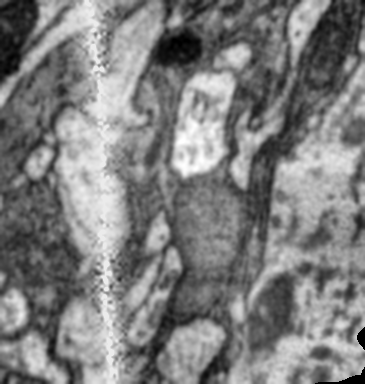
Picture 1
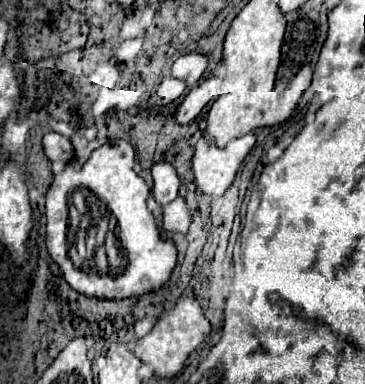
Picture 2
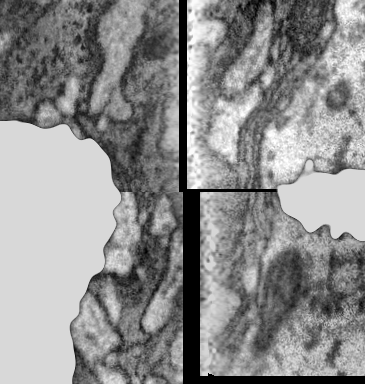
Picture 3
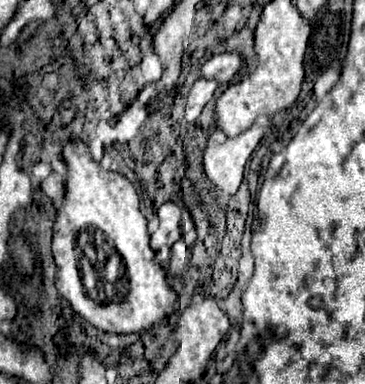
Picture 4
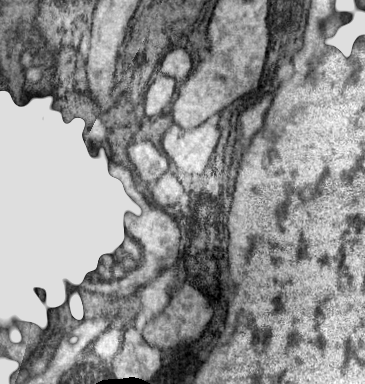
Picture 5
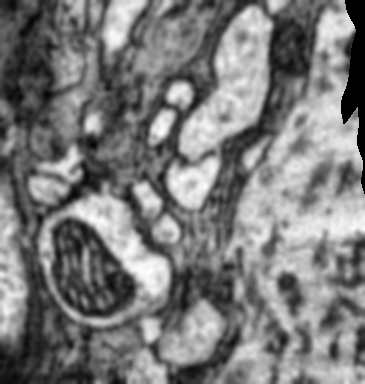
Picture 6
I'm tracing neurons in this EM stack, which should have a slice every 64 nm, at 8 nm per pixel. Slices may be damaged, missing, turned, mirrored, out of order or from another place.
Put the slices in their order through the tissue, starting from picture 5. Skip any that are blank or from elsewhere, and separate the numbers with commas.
5, 6, 2, 4, 3, 1

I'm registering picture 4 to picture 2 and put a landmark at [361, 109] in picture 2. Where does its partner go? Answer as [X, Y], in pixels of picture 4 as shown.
[361, 95]

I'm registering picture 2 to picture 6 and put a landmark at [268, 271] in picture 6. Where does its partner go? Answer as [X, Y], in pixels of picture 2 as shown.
[256, 284]

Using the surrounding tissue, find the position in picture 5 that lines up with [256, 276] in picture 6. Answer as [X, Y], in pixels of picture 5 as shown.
[244, 260]

